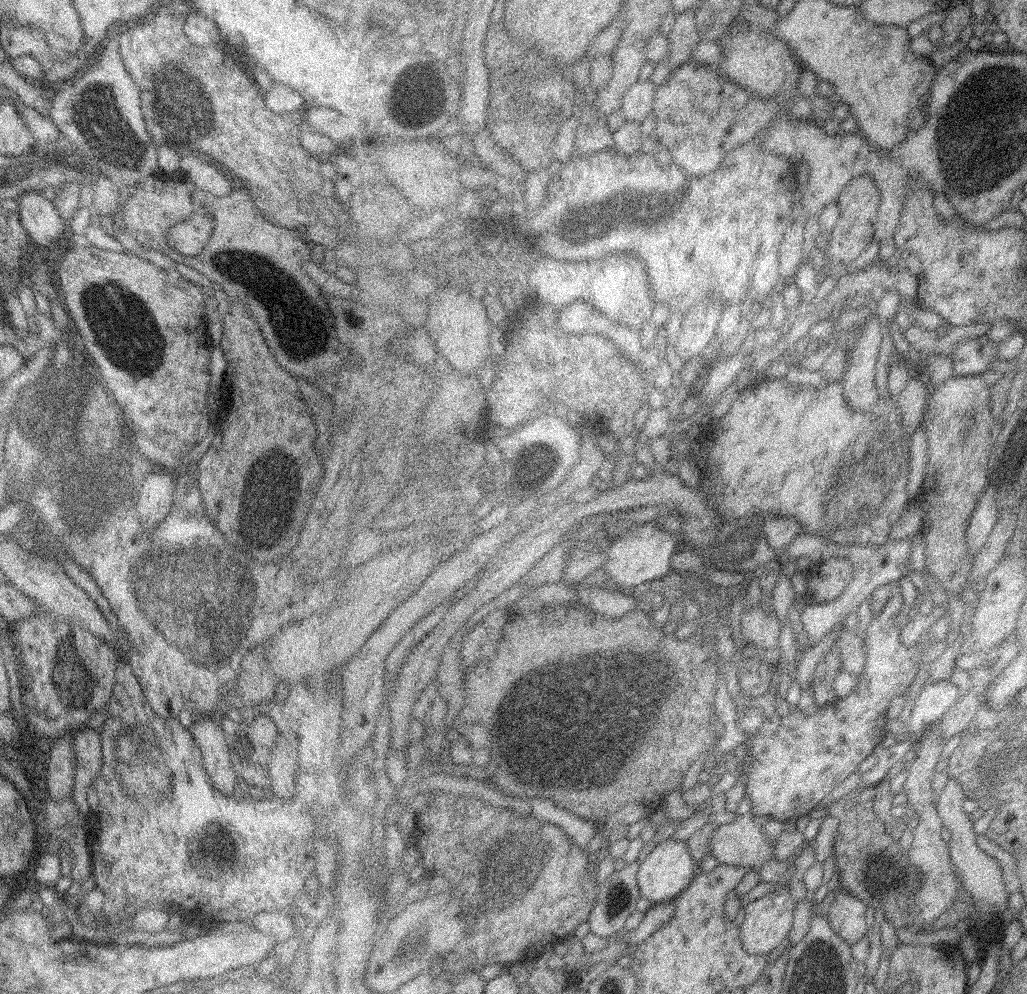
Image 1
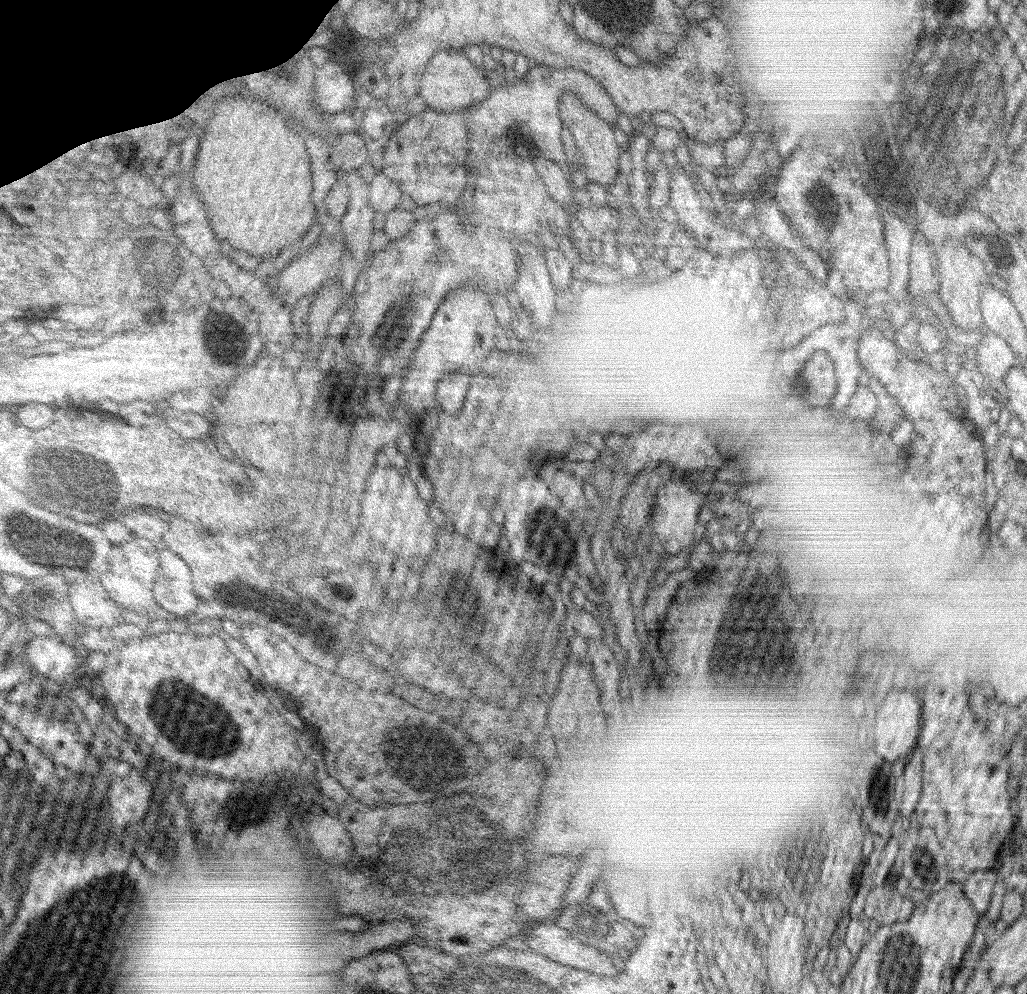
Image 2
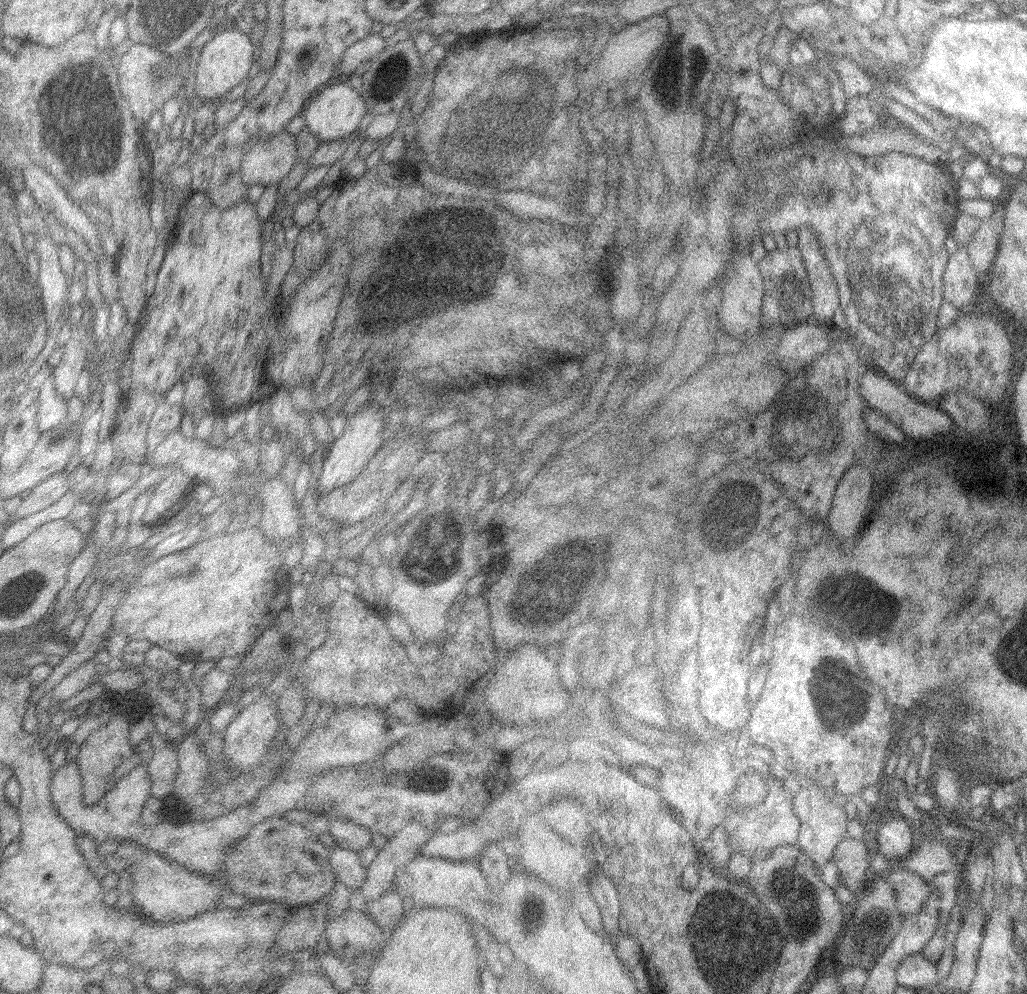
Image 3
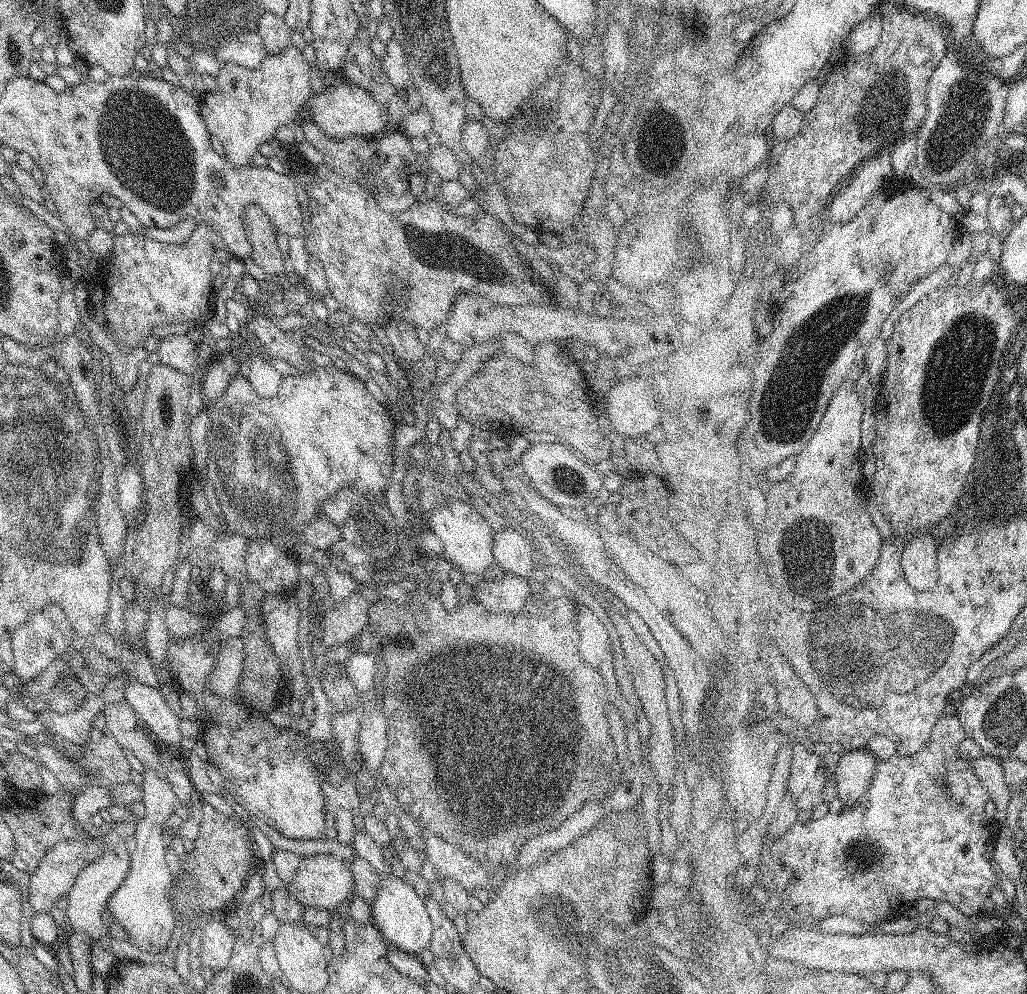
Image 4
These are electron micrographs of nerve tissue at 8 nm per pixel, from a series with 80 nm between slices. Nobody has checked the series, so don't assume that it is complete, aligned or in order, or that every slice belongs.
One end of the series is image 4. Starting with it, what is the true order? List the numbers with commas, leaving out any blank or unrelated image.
4, 1, 2, 3

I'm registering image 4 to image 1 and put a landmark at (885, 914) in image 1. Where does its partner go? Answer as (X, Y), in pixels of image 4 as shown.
(187, 932)

